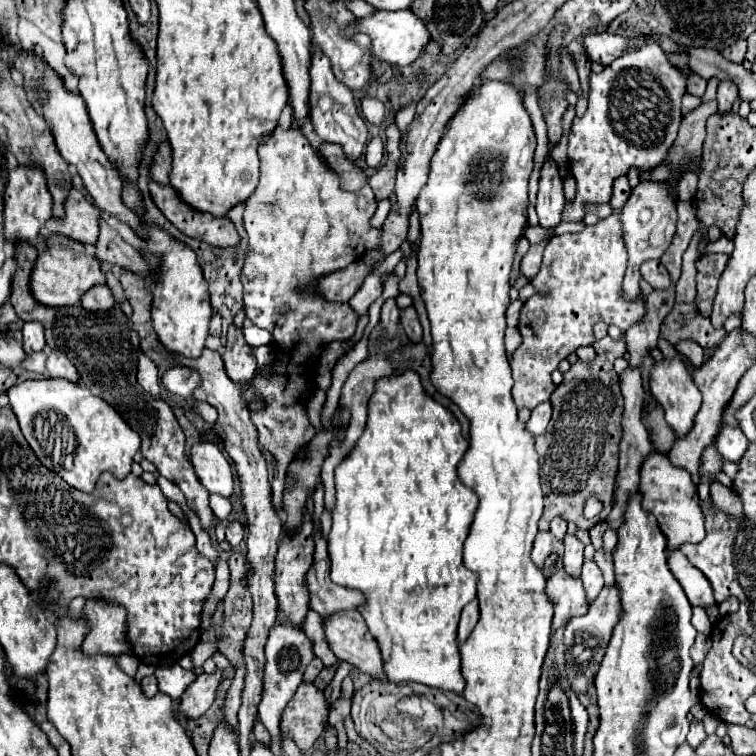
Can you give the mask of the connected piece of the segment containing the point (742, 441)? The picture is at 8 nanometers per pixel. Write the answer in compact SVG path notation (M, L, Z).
M724 428L718 436L716 448L726 460L740 462L744 452L748 450L748 438L742 434L740 428Z

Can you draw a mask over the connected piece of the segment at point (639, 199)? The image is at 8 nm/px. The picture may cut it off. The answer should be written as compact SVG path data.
M642 180L636 188L632 188L630 198L620 210L620 222L622 222L622 238L628 250L628 270L626 270L626 282L622 290L626 294L640 294L640 266L642 262L650 258L660 258L666 248L672 242L672 236L676 232L678 224L678 210L676 210L676 200L672 194L672 188L666 186L666 182L658 180Z

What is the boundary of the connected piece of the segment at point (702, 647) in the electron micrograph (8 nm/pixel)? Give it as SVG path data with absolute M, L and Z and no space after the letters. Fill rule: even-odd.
M700 632L700 634L696 636L694 646L690 648L690 658L692 658L692 662L694 662L694 664L702 664L704 656L708 654L708 650L710 650L710 638Z

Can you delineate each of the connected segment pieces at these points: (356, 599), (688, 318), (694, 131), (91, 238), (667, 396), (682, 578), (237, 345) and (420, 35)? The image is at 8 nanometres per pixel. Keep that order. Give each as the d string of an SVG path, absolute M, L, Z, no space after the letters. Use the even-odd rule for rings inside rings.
M316 566L308 572L306 580L308 580L308 592L310 592L310 608L316 610L324 622L338 612L350 612L350 610L362 608L362 596L358 594L358 590L338 586L328 578L324 584L320 584Z
M676 304L672 312L660 326L660 336L666 338L672 346L680 340L696 340L702 348L712 348L724 340L726 330L716 330L708 318L700 316L698 306L692 304Z
M710 100L710 102L702 102L696 110L692 110L690 114L682 118L680 132L674 144L674 154L670 156L670 166L674 170L682 168L686 160L702 154L702 142L706 136L706 120L708 116L716 112L718 112L718 104L716 100Z
M72 188L66 198L66 218L52 218L50 222L46 222L46 228L50 232L62 232L64 236L70 236L86 246L94 246L102 214L104 212L96 204L92 204L80 190Z
M666 358L662 362L656 362L650 372L650 390L656 396L658 404L662 406L664 418L668 426L674 430L674 434L678 438L686 436L692 430L694 418L700 410L700 390L694 386L686 366L680 360L666 360Z
M674 550L668 554L668 566L670 566L674 578L684 588L692 606L700 606L700 608L716 606L714 590L712 590L708 578L698 568L690 566L688 558L680 550Z
M234 324L228 328L228 342L222 358L226 372L234 382L244 382L246 378L254 378L256 372L254 346L250 346L244 340L244 330Z
M398 10L398 12L376 12L374 16L362 18L358 22L358 30L370 36L374 56L382 62L388 62L392 66L408 66L416 58L420 58L426 52L426 46L430 44L432 36L426 30L426 24L412 12L412 10Z

